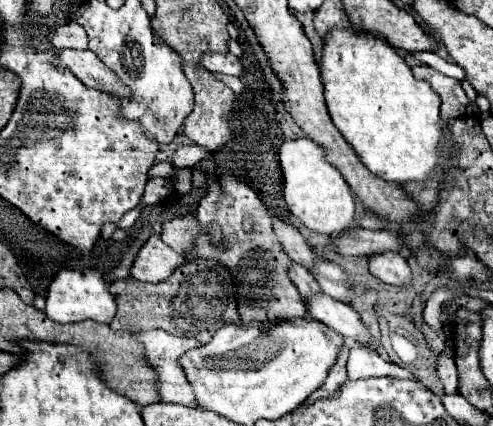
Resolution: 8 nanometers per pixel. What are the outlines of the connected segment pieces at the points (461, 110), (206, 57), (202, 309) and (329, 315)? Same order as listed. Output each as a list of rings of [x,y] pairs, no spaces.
[[[425,64],[415,66],[413,68],[413,74],[415,74],[415,78],[427,80],[433,86],[433,90],[441,96],[441,118],[445,122],[451,120],[451,118],[459,118],[459,116],[465,114],[465,108],[469,104],[469,98],[463,92],[459,80],[449,78],[449,76],[437,72],[435,68],[425,66]]]
[[[203,54],[201,64],[209,72],[221,72],[221,74],[231,74],[231,76],[241,76],[243,72],[241,62],[233,54]]]
[[[193,258],[175,268],[169,280],[159,284],[139,282],[135,278],[115,280],[109,286],[117,302],[117,314],[111,322],[113,330],[151,330],[161,328],[173,336],[189,336],[207,344],[213,334],[225,324],[239,324],[237,298],[233,292],[233,280],[227,268],[215,260]]]
[[[323,292],[317,296],[311,296],[305,300],[307,316],[313,320],[319,320],[323,324],[329,324],[335,332],[343,334],[345,338],[351,338],[355,342],[365,344],[369,340],[367,328],[359,320],[353,308],[349,308],[345,302],[339,302]]]

